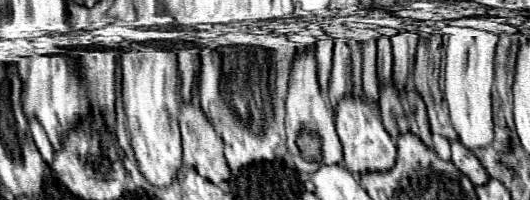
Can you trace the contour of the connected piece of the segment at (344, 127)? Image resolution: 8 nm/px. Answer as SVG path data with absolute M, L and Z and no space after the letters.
M345 97L339 101L335 111L337 135L343 145L345 165L353 175L361 175L365 171L389 171L395 165L397 149L385 131L381 117L369 109L369 105L359 97Z

